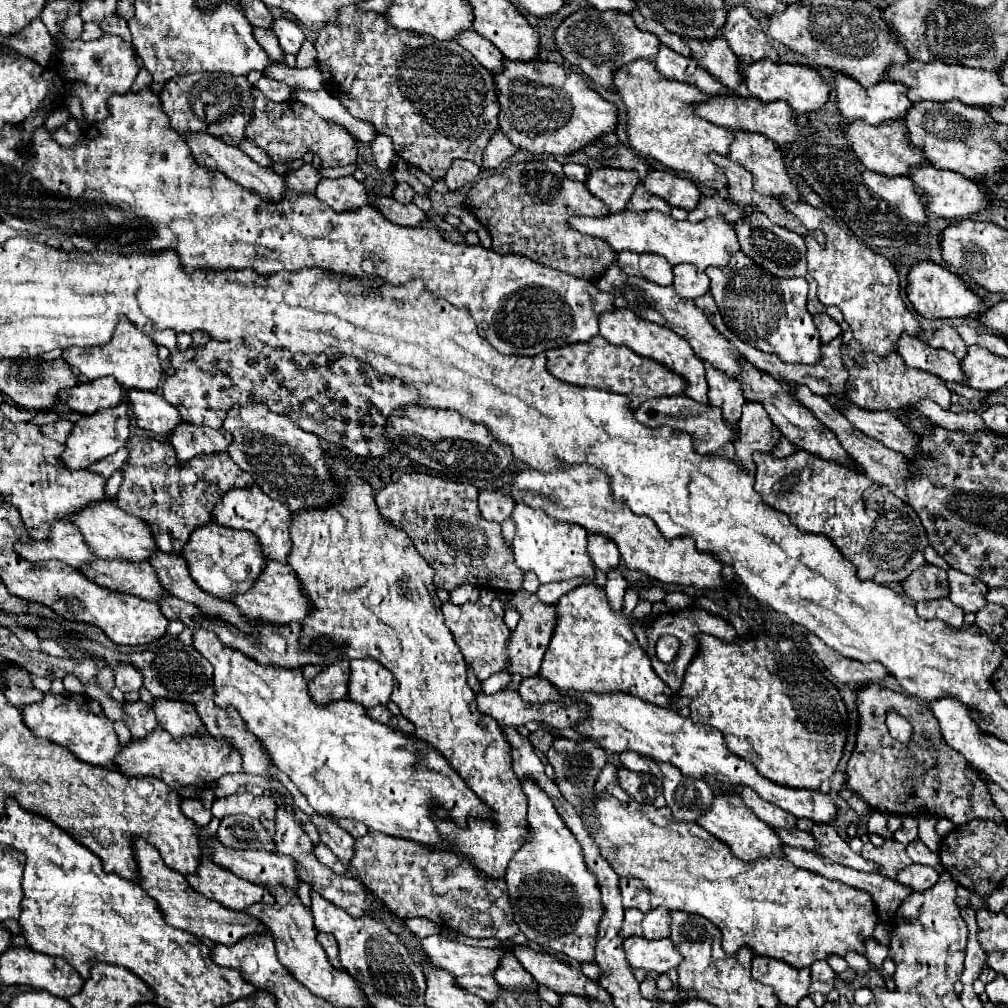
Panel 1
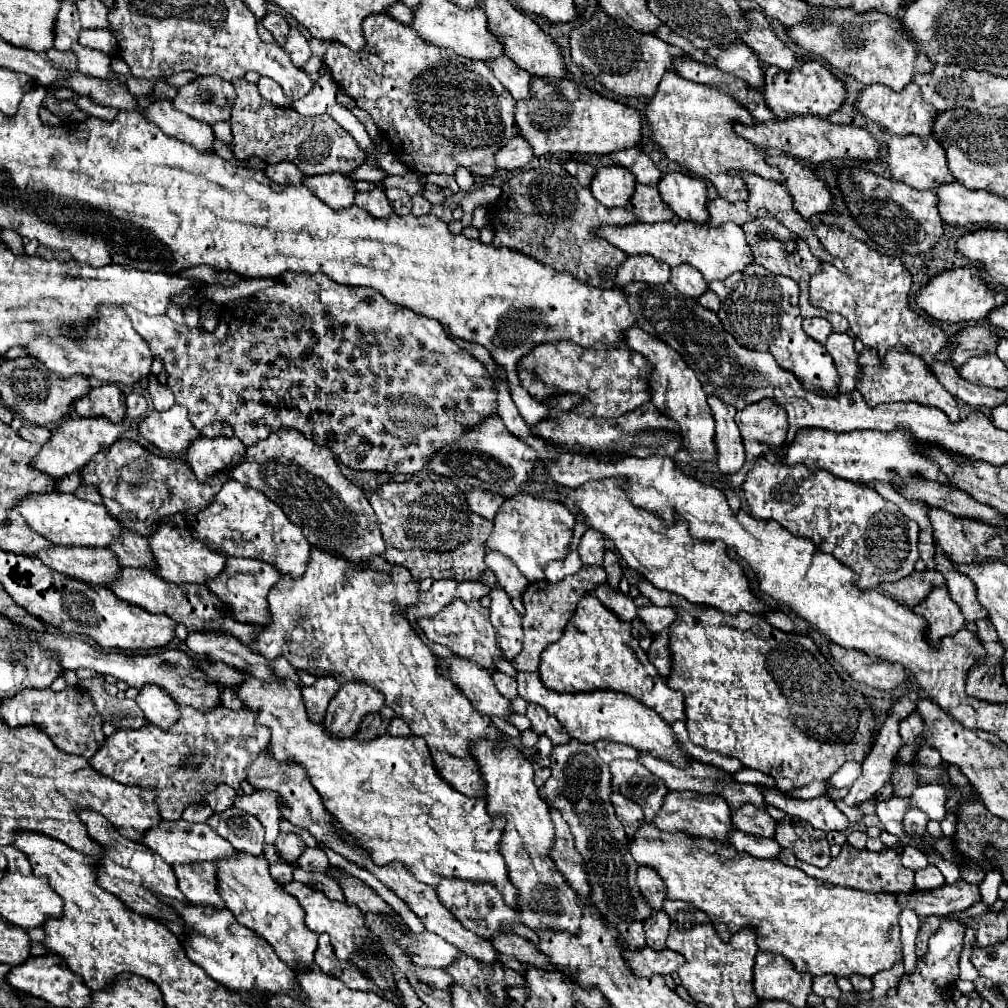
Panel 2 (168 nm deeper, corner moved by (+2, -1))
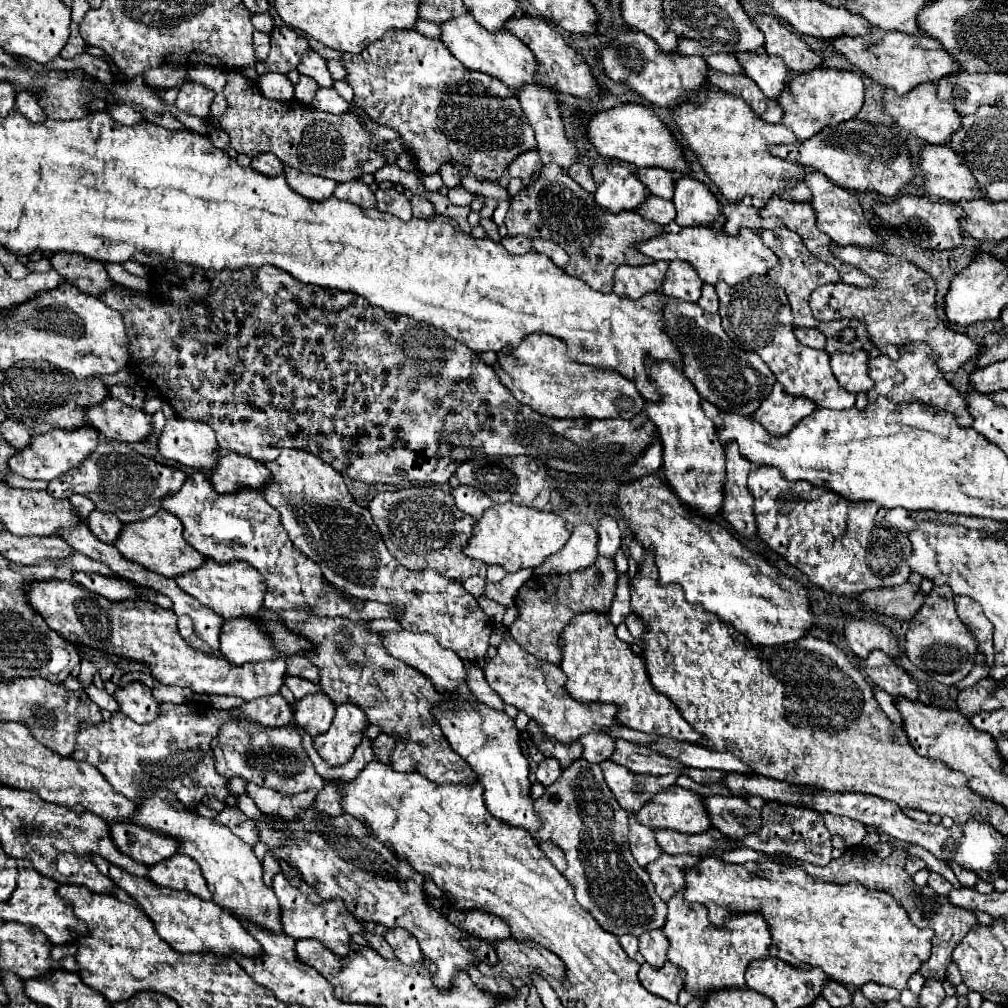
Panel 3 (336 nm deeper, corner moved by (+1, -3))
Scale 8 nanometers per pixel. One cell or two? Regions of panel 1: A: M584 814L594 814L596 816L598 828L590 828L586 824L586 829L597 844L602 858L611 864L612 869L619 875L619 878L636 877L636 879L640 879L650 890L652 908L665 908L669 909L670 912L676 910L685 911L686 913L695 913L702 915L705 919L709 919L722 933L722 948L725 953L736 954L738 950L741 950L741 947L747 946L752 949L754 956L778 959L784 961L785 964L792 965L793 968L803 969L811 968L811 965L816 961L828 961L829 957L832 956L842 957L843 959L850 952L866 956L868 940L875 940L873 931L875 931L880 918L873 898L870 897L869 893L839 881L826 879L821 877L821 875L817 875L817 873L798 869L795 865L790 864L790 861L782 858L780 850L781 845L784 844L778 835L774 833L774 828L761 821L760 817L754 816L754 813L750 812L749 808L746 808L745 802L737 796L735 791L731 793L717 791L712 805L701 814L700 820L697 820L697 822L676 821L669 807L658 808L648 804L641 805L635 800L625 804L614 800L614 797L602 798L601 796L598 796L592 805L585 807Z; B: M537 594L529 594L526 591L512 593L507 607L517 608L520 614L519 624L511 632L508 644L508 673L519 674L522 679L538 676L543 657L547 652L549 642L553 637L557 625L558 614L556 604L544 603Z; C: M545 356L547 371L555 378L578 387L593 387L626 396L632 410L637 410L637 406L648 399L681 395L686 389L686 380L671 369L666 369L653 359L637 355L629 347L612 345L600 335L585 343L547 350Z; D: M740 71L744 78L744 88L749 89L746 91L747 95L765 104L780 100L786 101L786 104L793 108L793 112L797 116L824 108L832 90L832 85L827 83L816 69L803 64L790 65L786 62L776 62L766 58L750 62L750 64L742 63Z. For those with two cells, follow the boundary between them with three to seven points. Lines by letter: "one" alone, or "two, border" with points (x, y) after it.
A: two, border (695, 823), (716, 836), (742, 860), (767, 855), (781, 858)
B: one
C: one
D: one

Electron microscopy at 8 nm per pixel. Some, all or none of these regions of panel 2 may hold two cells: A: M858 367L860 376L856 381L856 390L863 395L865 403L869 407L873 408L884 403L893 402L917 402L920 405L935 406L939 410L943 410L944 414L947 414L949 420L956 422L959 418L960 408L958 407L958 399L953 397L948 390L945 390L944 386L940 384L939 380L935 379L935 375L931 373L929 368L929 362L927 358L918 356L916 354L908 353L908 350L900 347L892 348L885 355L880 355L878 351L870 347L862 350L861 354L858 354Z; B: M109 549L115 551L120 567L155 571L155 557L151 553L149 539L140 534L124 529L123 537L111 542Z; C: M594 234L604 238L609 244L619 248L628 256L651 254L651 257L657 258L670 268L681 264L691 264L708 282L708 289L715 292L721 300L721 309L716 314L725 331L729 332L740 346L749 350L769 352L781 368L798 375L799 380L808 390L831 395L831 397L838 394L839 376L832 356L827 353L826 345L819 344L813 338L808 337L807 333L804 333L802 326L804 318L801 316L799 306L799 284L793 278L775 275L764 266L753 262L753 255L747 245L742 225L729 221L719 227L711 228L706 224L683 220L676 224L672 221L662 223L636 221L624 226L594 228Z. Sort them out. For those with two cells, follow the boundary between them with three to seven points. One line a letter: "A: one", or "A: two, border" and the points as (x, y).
A: one
B: one
C: two, border (752, 262), (749, 262), (742, 269), (734, 271), (723, 279), (713, 280), (708, 283)

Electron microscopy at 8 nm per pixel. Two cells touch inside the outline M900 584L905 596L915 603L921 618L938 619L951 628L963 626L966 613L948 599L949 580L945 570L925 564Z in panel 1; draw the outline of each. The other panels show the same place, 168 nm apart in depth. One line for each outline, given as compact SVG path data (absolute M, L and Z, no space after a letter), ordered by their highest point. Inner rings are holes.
M935 565L917 568L900 584L905 596L914 603L942 599L949 593L947 572Z
M948 597L932 601L916 602L915 608L921 618L938 619L951 628L963 626L964 610L951 603Z

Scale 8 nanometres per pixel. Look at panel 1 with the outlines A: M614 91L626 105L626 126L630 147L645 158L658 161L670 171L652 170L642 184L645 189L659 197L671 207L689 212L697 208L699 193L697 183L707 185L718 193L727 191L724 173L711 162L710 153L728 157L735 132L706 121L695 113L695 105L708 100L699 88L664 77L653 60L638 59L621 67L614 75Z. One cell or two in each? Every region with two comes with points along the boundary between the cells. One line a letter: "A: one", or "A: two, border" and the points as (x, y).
A: two, border (670, 171), (687, 176), (696, 183)

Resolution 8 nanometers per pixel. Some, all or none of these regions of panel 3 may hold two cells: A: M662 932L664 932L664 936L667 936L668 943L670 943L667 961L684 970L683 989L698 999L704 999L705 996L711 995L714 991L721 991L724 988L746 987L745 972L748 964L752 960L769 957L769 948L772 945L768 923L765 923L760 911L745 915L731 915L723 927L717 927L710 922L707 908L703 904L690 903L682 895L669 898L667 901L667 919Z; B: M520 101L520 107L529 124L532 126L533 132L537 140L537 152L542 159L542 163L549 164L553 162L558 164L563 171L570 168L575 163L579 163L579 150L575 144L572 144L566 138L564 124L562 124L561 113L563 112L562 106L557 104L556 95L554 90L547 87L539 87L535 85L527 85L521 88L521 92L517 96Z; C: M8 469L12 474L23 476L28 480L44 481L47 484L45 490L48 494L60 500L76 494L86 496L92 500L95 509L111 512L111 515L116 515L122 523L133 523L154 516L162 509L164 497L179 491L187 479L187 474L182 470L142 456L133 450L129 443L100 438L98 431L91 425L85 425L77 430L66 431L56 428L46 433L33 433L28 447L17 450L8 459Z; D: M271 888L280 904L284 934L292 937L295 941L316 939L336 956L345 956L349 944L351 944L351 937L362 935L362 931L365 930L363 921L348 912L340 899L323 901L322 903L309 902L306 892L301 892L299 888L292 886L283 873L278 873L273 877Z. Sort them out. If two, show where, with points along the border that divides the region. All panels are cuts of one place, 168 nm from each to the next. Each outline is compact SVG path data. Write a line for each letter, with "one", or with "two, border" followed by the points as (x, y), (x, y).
A: one
B: one
C: two, border (100, 438), (86, 459), (46, 483)
D: one

